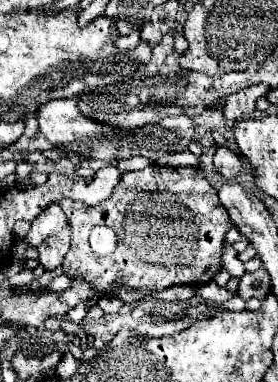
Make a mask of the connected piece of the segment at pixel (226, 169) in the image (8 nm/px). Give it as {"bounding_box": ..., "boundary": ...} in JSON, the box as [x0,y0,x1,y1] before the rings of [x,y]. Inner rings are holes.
{"bounding_box":[214,146,246,180],"boundary":[[[220,146],[220,148],[216,150],[216,154],[214,154],[214,170],[220,172],[226,180],[238,176],[240,170],[246,168],[242,162],[244,162],[242,156],[230,152],[230,150],[224,148],[224,146]]]}

